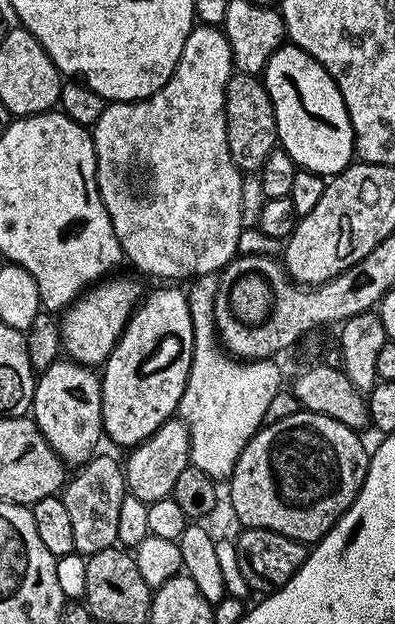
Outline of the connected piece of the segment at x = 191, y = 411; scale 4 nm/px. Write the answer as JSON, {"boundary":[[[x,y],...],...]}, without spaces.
{"boundary":[[[210,274],[197,276],[187,290],[189,313],[193,325],[193,359],[189,370],[188,384],[185,385],[184,396],[178,402],[177,416],[189,430],[191,466],[203,471],[215,481],[229,480],[234,472],[235,463],[244,445],[254,435],[256,428],[263,424],[262,417],[271,407],[281,385],[282,373],[274,359],[259,359],[242,362],[232,358],[222,347],[214,326],[214,277]]]}

